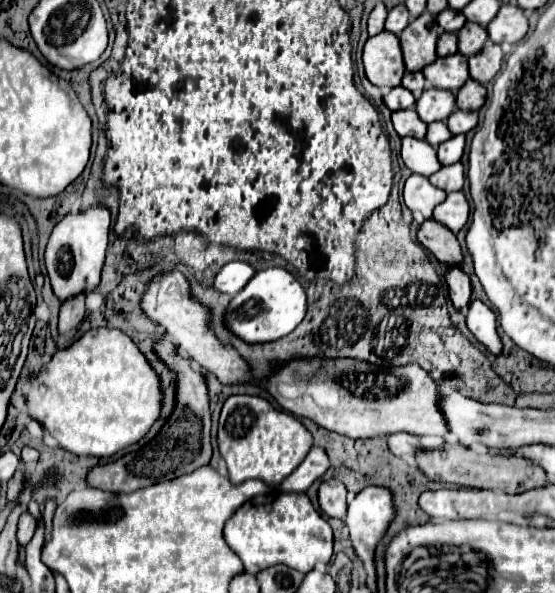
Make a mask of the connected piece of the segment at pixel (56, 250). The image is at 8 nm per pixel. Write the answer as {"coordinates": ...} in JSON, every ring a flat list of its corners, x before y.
{"coordinates":[[95,204,85,210,71,210,51,232,47,250,45,250,45,266,51,278,53,292,59,300,79,292,93,292,99,284,101,266,107,250,107,236,111,226,111,212,105,204]]}

